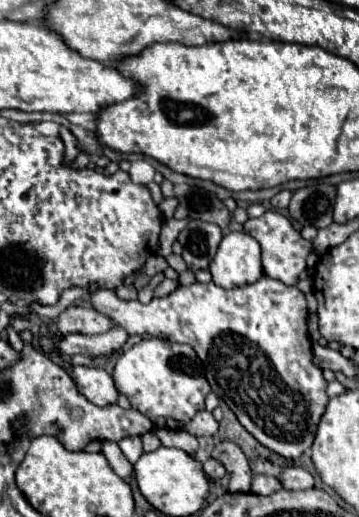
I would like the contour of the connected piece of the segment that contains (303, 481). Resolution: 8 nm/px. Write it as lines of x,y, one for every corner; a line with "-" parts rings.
293,466
293,468
285,468
279,476
279,482
285,490
307,490
313,486
313,478
305,468

